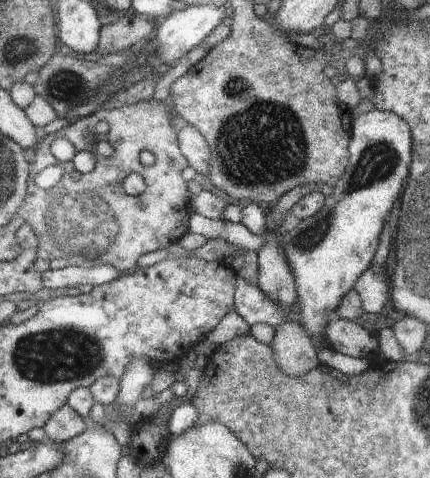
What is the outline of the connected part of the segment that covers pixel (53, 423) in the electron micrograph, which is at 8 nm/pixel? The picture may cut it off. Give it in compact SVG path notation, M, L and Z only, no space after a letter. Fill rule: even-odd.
M67 403L48 419L43 429L46 439L57 444L87 431L83 418Z

